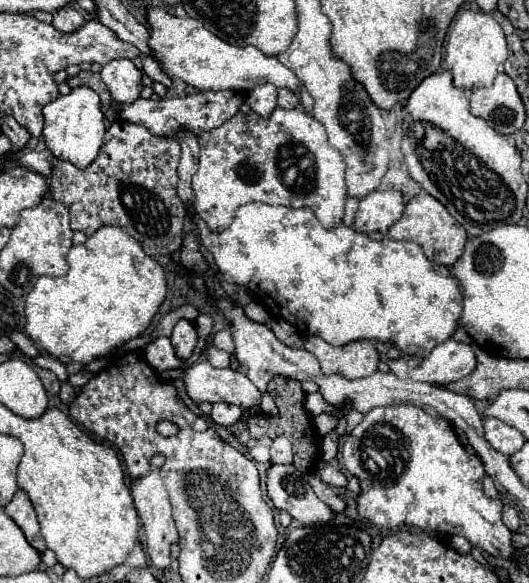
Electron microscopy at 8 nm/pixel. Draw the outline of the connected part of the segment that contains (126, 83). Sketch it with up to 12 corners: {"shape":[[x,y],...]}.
{"shape":[[128,58],[100,76],[118,104],[140,98],[142,72]]}

